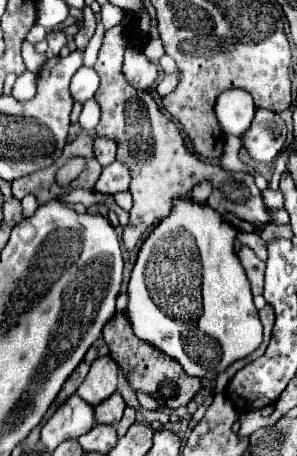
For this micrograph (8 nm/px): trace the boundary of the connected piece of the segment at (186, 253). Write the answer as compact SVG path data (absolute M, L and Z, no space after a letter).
M189 196L177 200L173 214L161 220L161 224L143 242L127 288L129 304L125 312L131 320L133 332L167 356L175 358L183 366L185 374L209 382L225 372L235 360L255 352L263 342L263 326L253 304L245 270L241 262L237 262L233 240L235 230L221 218L221 214L209 210L207 204L191 202Z

